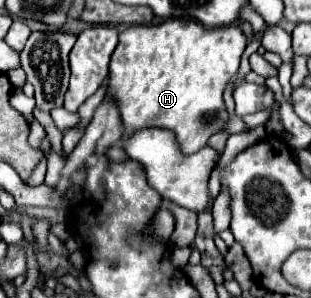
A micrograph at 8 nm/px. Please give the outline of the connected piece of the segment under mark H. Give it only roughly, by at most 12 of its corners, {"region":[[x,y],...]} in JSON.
{"region":[[194,18],[132,24],[110,60],[124,136],[182,152],[228,120],[248,40]]}

